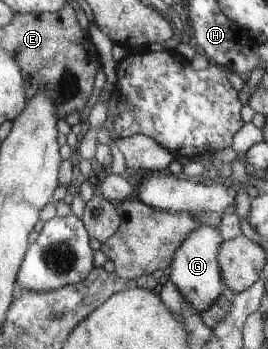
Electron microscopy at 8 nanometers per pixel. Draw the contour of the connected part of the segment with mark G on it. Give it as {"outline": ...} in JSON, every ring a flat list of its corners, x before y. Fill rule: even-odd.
{"outline":[[199,223,185,238,171,261,170,281,177,286,185,300,197,310,198,314,207,311,224,294,223,272,218,259,224,242,218,228]]}

